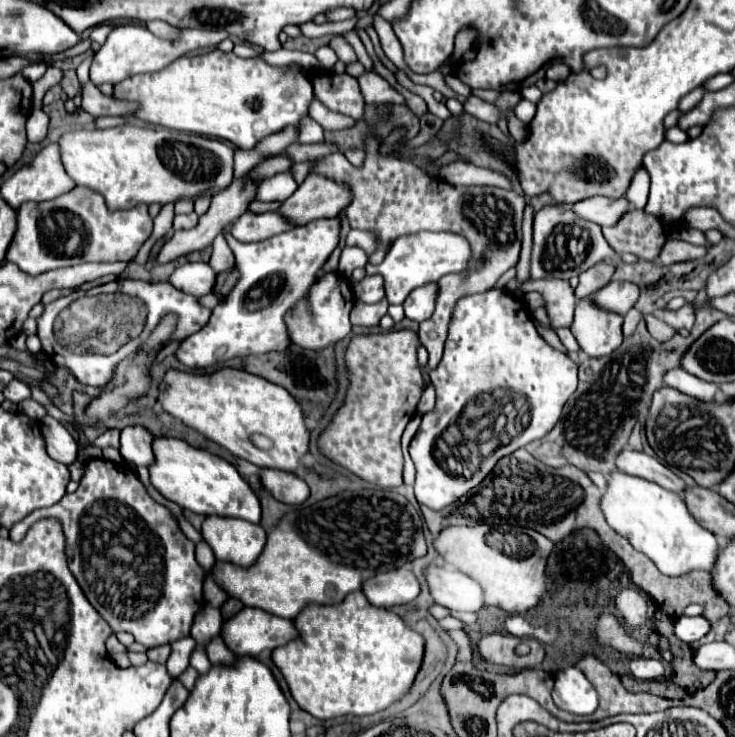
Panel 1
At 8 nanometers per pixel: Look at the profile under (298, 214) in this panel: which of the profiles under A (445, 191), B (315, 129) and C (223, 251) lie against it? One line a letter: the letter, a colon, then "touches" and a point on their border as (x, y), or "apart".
A: touches (337, 181)
B: apart
C: apart

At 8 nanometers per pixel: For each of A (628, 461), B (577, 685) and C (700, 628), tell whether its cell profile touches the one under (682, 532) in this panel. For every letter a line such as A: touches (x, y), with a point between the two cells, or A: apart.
A: touches (666, 489)
B: apart
C: apart

